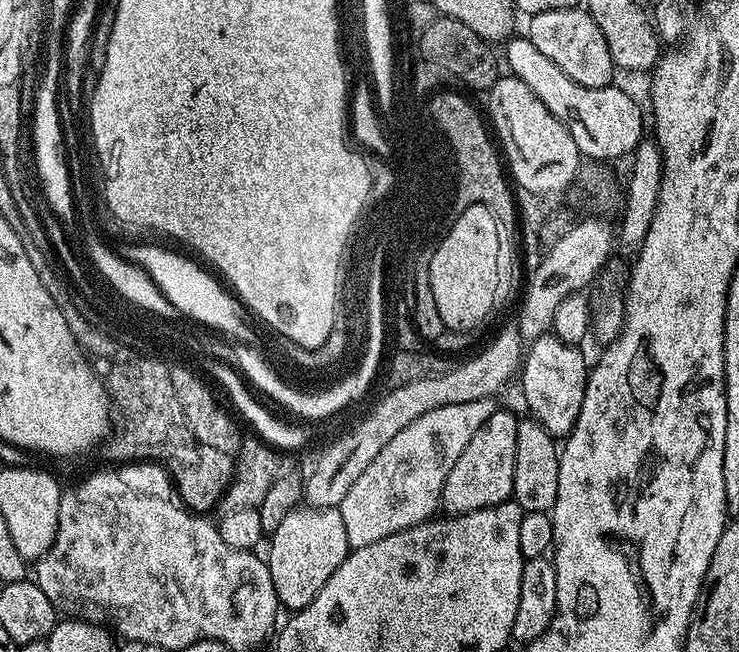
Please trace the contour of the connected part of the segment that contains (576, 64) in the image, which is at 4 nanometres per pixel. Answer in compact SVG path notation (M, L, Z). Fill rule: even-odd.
M583 7L566 10L546 10L546 14L538 14L527 21L526 35L546 58L554 62L574 82L591 88L606 88L613 83L614 65L610 46L594 18Z

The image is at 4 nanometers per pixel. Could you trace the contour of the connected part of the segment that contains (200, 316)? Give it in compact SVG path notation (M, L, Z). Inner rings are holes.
M132 244L123 250L122 256L150 276L160 288L165 301L177 308L177 313L195 320L197 325L209 324L217 333L224 328L228 328L228 332L242 332L240 319L236 317L236 304L232 304L232 300L228 300L228 296L224 296L224 292L220 292L220 288L216 288L216 284L212 284L204 272L196 272L196 268L192 268L192 258L180 258L178 253L159 248L156 244Z

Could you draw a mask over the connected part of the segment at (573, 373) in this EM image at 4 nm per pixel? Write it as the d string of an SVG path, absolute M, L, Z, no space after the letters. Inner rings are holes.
M545 334L531 341L522 361L519 373L520 388L524 391L524 400L528 403L531 419L538 421L549 434L557 438L567 438L574 430L574 422L578 422L578 414L582 410L582 398L586 398L586 386L590 371L589 361L584 361L581 349L575 344L562 342L554 334Z

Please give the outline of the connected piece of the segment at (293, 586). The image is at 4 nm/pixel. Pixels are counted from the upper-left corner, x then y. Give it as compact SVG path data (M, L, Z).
M296 507L286 514L267 544L266 563L270 570L270 578L274 582L276 597L285 609L292 608L288 610L310 606L318 590L326 586L330 574L334 574L334 570L342 566L350 551L346 525L342 522L339 508Z

